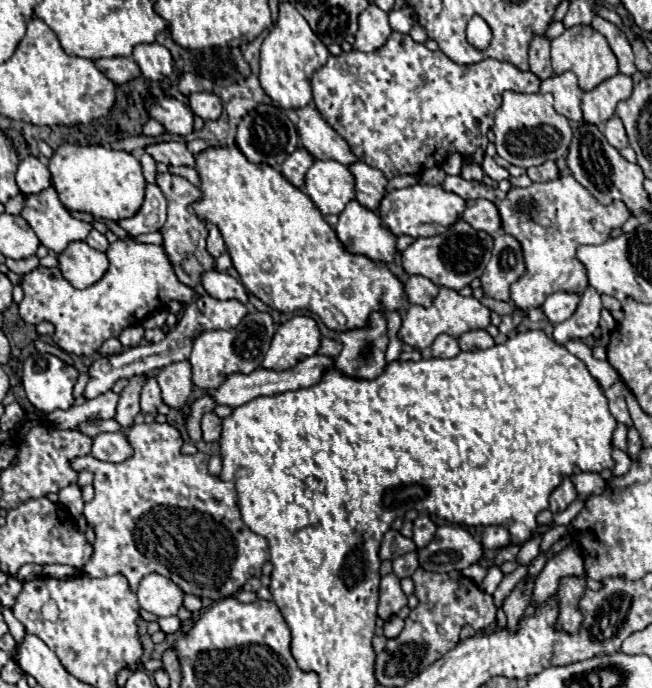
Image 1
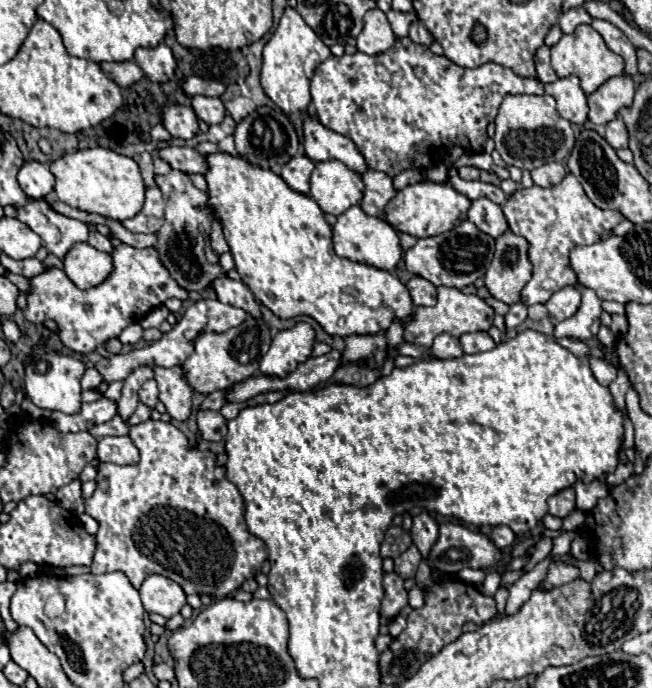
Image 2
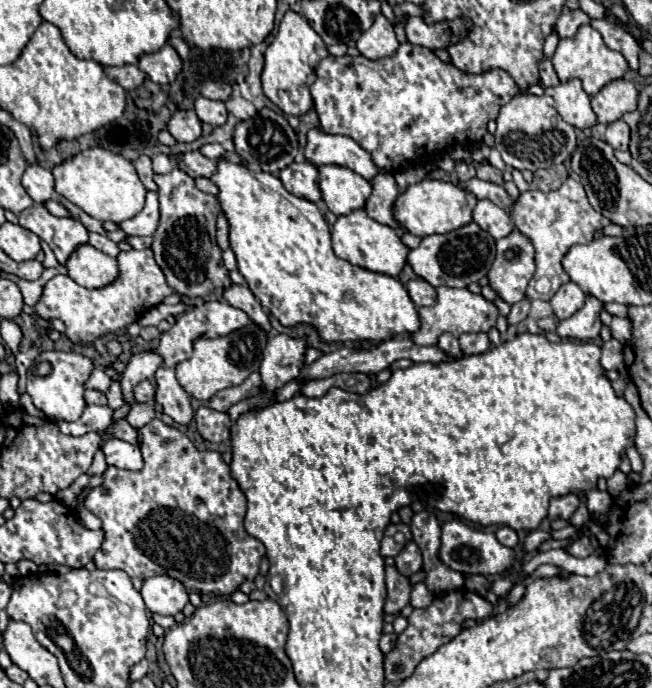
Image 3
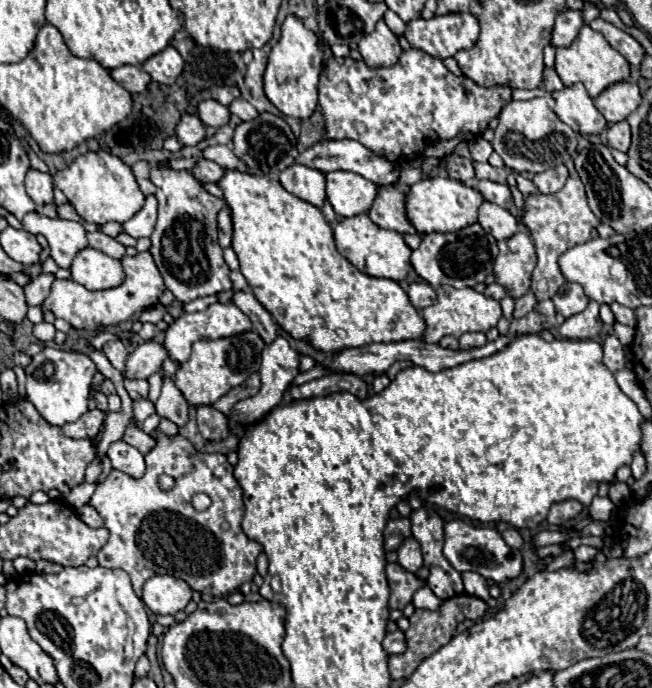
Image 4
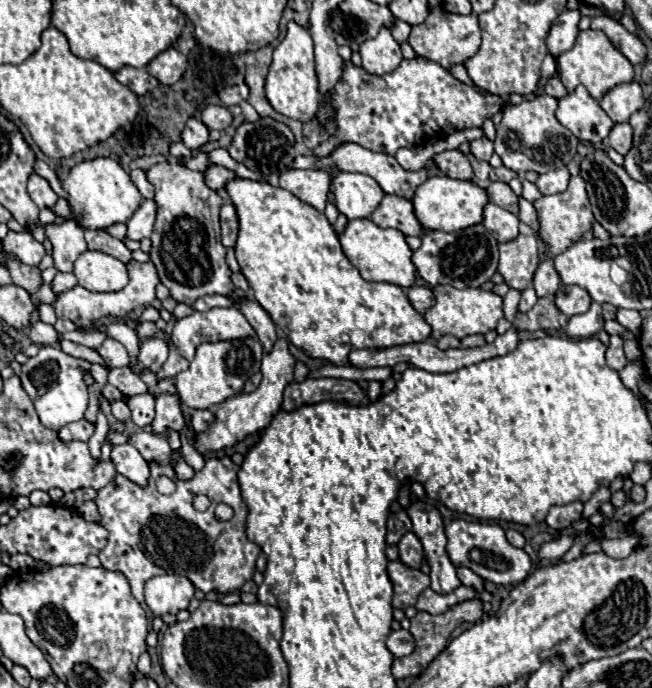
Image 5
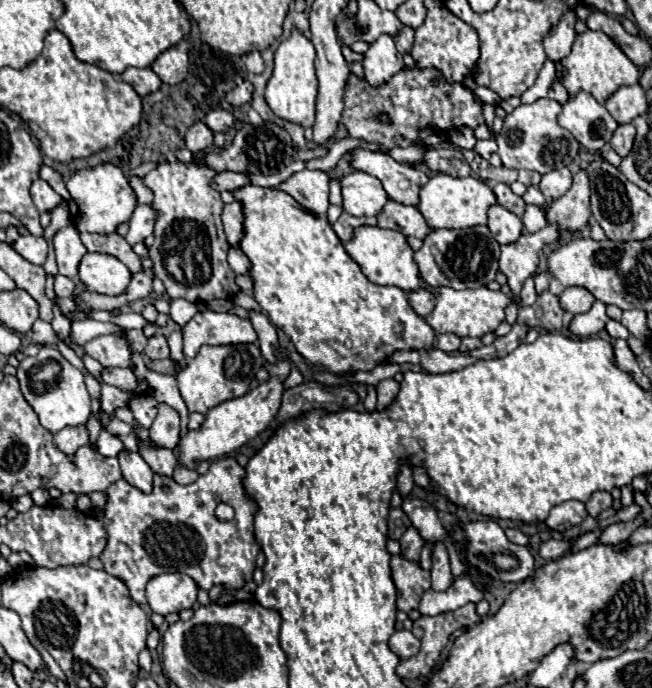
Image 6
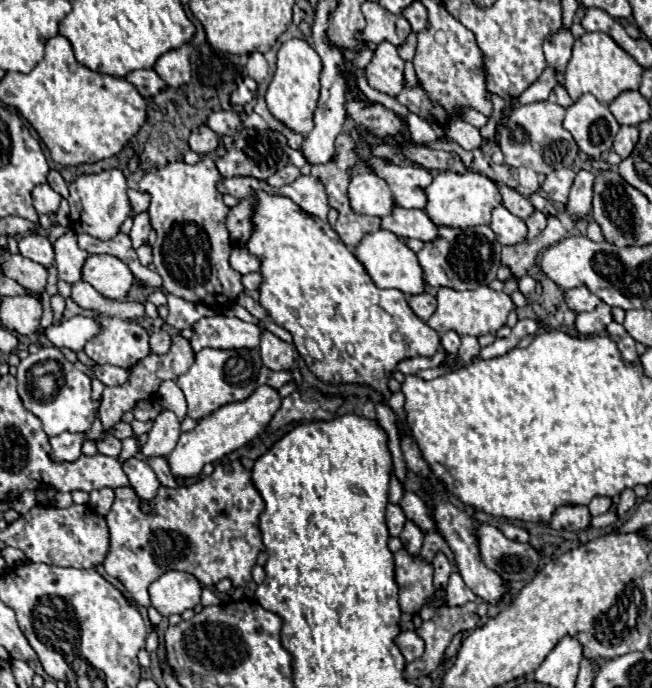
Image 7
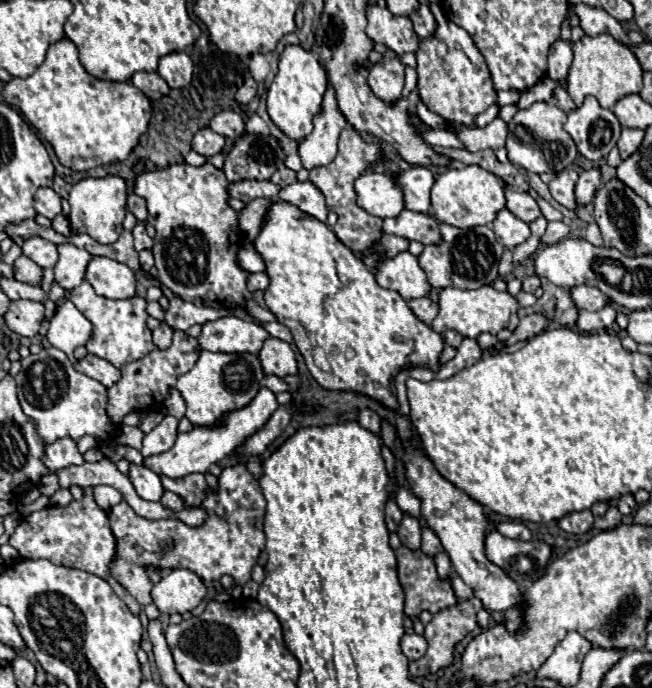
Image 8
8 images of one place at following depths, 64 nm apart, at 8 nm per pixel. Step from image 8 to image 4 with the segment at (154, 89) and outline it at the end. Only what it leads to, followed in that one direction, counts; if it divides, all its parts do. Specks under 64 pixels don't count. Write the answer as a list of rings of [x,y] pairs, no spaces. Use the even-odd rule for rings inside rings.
[[[120,66],[120,68],[114,68],[110,70],[112,78],[124,86],[130,94],[138,94],[138,92],[144,92],[148,88],[148,84],[152,82],[152,78],[140,68],[140,66]]]

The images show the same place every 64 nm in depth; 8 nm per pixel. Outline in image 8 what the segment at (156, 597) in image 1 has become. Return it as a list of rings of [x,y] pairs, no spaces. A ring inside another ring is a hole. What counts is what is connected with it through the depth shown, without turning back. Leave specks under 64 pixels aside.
[[[170,570],[152,588],[152,600],[160,612],[184,614],[194,610],[206,596],[206,584],[190,570]]]

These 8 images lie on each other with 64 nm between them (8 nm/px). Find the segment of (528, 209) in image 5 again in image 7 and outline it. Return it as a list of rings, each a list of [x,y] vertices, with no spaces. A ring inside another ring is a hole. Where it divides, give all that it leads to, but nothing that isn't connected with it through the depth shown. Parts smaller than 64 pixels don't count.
[[[534,212],[528,220],[526,220],[526,226],[528,226],[528,240],[532,240],[532,238],[536,238],[544,228],[546,228],[546,216],[542,214],[542,212]]]

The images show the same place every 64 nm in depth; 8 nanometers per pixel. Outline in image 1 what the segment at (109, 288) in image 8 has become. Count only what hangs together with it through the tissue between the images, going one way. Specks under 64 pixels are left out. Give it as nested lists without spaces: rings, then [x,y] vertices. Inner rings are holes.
[[[72,242],[62,254],[58,254],[58,262],[62,276],[74,288],[88,288],[108,272],[108,256],[90,248],[86,242]]]

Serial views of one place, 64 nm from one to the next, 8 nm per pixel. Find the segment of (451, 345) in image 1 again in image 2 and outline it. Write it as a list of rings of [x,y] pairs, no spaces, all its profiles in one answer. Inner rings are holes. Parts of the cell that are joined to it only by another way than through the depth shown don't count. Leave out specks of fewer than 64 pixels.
[[[440,334],[432,344],[432,354],[436,358],[458,358],[464,352],[460,348],[458,338],[454,338],[452,334]]]

